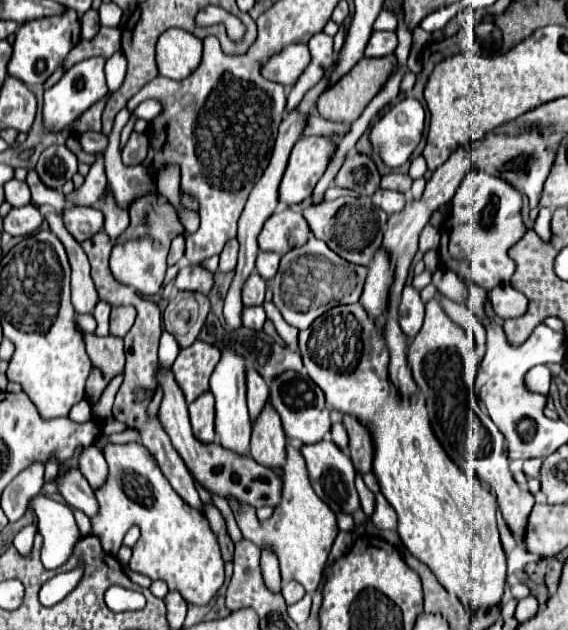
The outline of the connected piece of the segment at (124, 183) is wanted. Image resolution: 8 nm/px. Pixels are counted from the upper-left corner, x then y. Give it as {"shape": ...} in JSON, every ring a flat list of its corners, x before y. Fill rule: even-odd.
{"shape":[[123,108,117,118,115,118,115,128,109,134,109,146,103,152,105,158,105,172,107,180,111,184,115,202,119,208,129,208,141,194,151,194,157,190,157,184,153,176,149,176,149,170,143,166,125,166,121,162,121,152,119,152,119,132,127,124,131,112]]}

